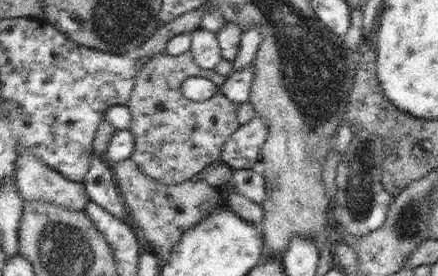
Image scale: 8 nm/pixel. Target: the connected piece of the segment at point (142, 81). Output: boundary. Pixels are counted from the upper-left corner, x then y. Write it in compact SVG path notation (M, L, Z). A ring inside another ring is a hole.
M190 51L177 57L164 52L140 64L138 73L134 78L131 97L126 103L127 108L131 111L129 131L133 133L133 139L135 139L135 149L130 159L139 165L148 177L165 185L173 185L189 180L196 174L200 174L206 166L221 160L225 142L240 127L237 119L237 108L240 104L233 103L221 92L221 88L226 81L227 77L219 75L214 69L205 70L200 68ZM190 76L202 76L211 80L218 87L218 92L204 102L194 102L186 98L180 89L183 82Z

